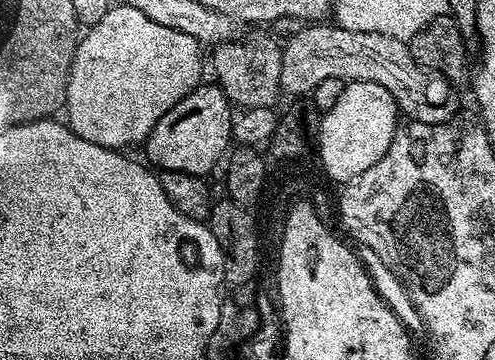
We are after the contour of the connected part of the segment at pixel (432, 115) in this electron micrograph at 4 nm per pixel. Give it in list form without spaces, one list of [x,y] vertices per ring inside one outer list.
[[[310,24],[303,27],[306,29],[296,33],[288,45],[283,45],[281,85],[296,84],[298,91],[308,94],[318,86],[318,82],[322,82],[322,78],[338,78],[345,82],[378,82],[378,86],[386,86],[386,90],[390,90],[390,94],[400,105],[401,113],[409,121],[441,124],[457,115],[456,104],[452,100],[415,100],[412,97],[408,88],[424,92],[428,84],[424,81],[425,73],[421,65],[416,63],[412,49],[405,41],[370,31],[346,30],[337,24],[322,25]]]

